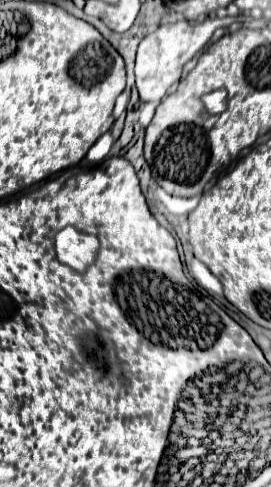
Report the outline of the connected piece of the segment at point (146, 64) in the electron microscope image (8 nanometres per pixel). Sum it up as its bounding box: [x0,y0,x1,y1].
[136,17,240,103]

